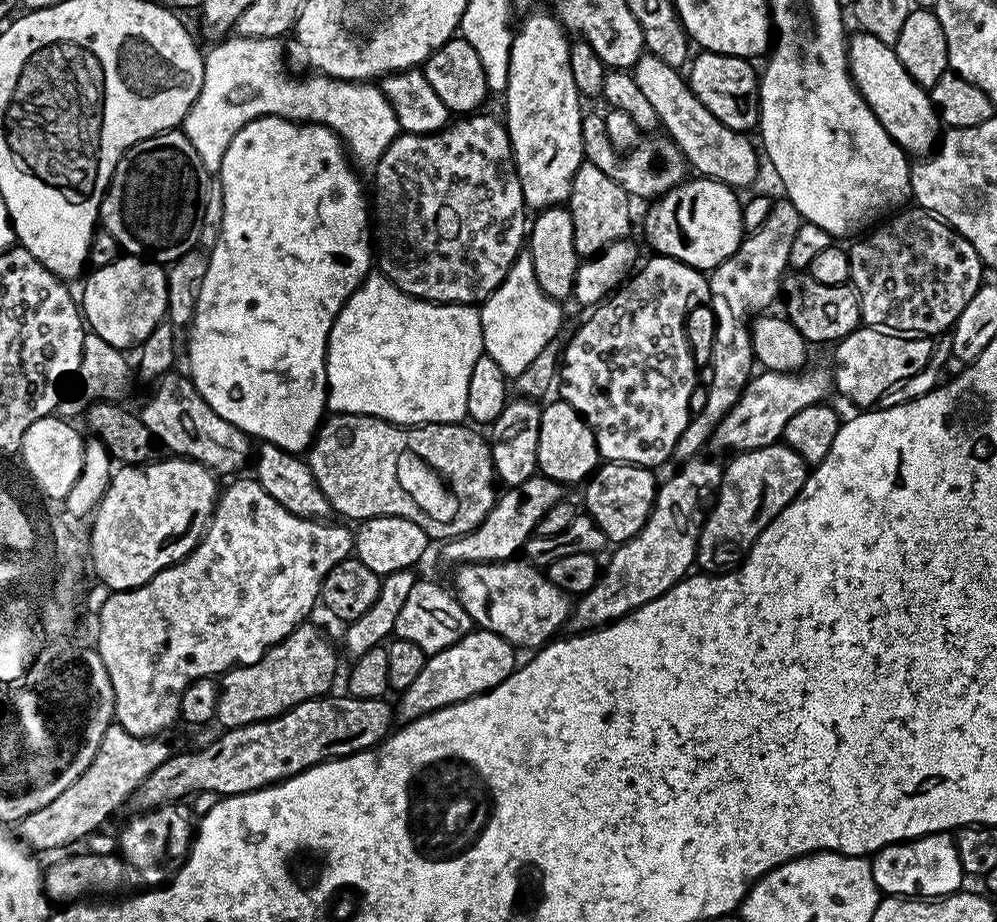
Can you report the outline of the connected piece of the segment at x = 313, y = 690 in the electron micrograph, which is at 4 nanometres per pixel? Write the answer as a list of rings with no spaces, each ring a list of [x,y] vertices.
[[[312,622],[299,624],[285,640],[268,649],[258,662],[229,668],[219,677],[215,723],[227,730],[269,720],[302,702],[329,695],[335,680],[336,652],[331,642]]]

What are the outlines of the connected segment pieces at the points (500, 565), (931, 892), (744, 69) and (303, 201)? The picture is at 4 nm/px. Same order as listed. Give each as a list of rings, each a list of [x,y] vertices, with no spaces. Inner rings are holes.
[[[523,558],[501,560],[495,564],[461,564],[455,572],[455,595],[466,614],[470,614],[473,625],[506,638],[506,642],[520,650],[543,648],[559,633],[556,631],[560,627],[563,629],[567,625],[574,607],[569,593],[554,586],[541,569]]]
[[[935,832],[916,840],[901,840],[898,844],[886,846],[871,857],[870,863],[874,882],[884,896],[939,898],[961,891],[963,884],[960,883],[966,880],[955,839],[946,832]]]
[[[703,50],[697,53],[697,56],[695,53],[691,57],[686,79],[698,102],[702,102],[702,106],[706,106],[706,110],[710,110],[710,114],[722,122],[722,126],[730,126],[730,130],[735,132],[751,133],[751,128],[753,131],[760,123],[760,78],[757,65],[755,68],[751,59],[742,56]]]
[[[259,116],[257,120],[251,120],[246,126],[242,126],[242,130],[238,130],[238,134],[234,134],[234,138],[230,142],[230,146],[226,146],[226,154],[220,163],[218,183],[222,186],[222,198],[225,199],[225,213],[222,215],[222,228],[220,240],[207,253],[208,269],[206,270],[206,278],[202,278],[202,290],[198,294],[198,306],[194,310],[194,318],[190,327],[187,329],[188,335],[188,368],[192,385],[198,390],[198,394],[202,394],[202,398],[206,398],[206,402],[210,406],[210,410],[214,410],[214,414],[218,414],[222,418],[226,418],[226,422],[230,422],[234,426],[238,426],[238,430],[245,432],[249,438],[255,438],[257,441],[273,444],[287,452],[303,453],[305,449],[311,445],[316,429],[320,427],[326,416],[326,401],[328,399],[328,379],[326,378],[326,362],[328,361],[328,335],[334,326],[334,318],[338,318],[340,307],[350,298],[350,294],[354,294],[354,290],[358,290],[361,282],[370,275],[371,266],[374,264],[374,232],[370,227],[370,200],[364,197],[364,188],[360,185],[357,169],[350,163],[350,157],[344,147],[344,143],[339,136],[335,136],[333,132],[326,126],[321,124],[309,124],[307,122],[297,122],[287,120],[281,116]]]

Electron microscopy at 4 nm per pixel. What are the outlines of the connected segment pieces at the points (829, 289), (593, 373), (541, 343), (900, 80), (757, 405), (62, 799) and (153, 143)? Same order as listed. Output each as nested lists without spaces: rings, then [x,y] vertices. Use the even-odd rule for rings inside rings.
[[[792,270],[782,281],[782,304],[783,300],[783,315],[812,346],[839,342],[862,324],[859,294],[848,282],[838,286],[822,286],[822,282],[815,280],[807,270]]]
[[[659,254],[645,259],[639,265],[638,271],[623,286],[616,289],[607,300],[595,305],[588,316],[588,321],[572,336],[572,341],[563,345],[563,355],[559,362],[558,392],[559,399],[565,400],[582,418],[592,427],[592,433],[596,439],[596,445],[601,457],[605,461],[617,464],[640,464],[644,468],[655,469],[665,459],[671,457],[678,438],[682,438],[682,430],[686,430],[692,408],[692,395],[696,392],[696,360],[692,357],[692,348],[688,345],[688,332],[684,329],[684,323],[688,320],[688,311],[695,304],[707,305],[712,299],[712,291],[708,285],[708,276],[701,269],[692,268],[686,262],[678,262],[669,256]]]
[[[526,254],[517,256],[504,281],[479,305],[484,355],[494,358],[494,362],[502,366],[505,376],[515,378],[522,374],[546,344],[561,335],[564,312],[560,308],[563,307],[538,286],[538,278],[534,278],[534,262]]]
[[[857,31],[855,35],[848,40],[848,70],[856,89],[899,148],[916,158],[931,153],[938,143],[942,125],[929,89],[918,86],[918,82],[906,74],[906,66],[898,62],[893,45],[878,42],[869,32]]]
[[[814,364],[805,366],[798,372],[757,371],[738,402],[734,402],[732,409],[716,424],[710,441],[711,447],[721,448],[727,454],[739,454],[777,443],[783,437],[786,422],[790,422],[798,410],[806,410],[806,406],[827,401],[828,391],[833,391],[833,373],[829,369],[827,372],[820,364]]]
[[[112,723],[102,734],[102,742],[98,754],[82,770],[78,778],[49,802],[42,810],[34,810],[34,814],[26,814],[18,825],[18,835],[29,848],[37,853],[52,852],[55,848],[64,848],[67,844],[76,844],[87,838],[91,832],[96,832],[108,816],[112,816],[140,787],[142,781],[150,778],[162,762],[170,755],[170,748],[164,738],[155,736],[135,736],[118,723]]]
[[[183,130],[159,132],[124,151],[124,157],[118,162],[112,180],[104,191],[99,223],[103,231],[114,234],[127,255],[153,260],[164,266],[182,258],[182,254],[193,251],[199,245],[198,230],[207,192],[204,163],[202,158],[198,158],[198,150],[190,146],[190,138],[186,138]]]

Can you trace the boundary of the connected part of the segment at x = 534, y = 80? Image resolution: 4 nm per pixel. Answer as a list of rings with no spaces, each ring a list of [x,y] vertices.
[[[529,11],[525,15],[529,16],[521,24],[519,21],[515,29],[508,88],[502,93],[522,198],[532,210],[563,205],[572,189],[574,174],[585,163],[582,146],[585,113],[580,112],[582,97],[570,71],[570,36],[551,11],[536,11]]]

